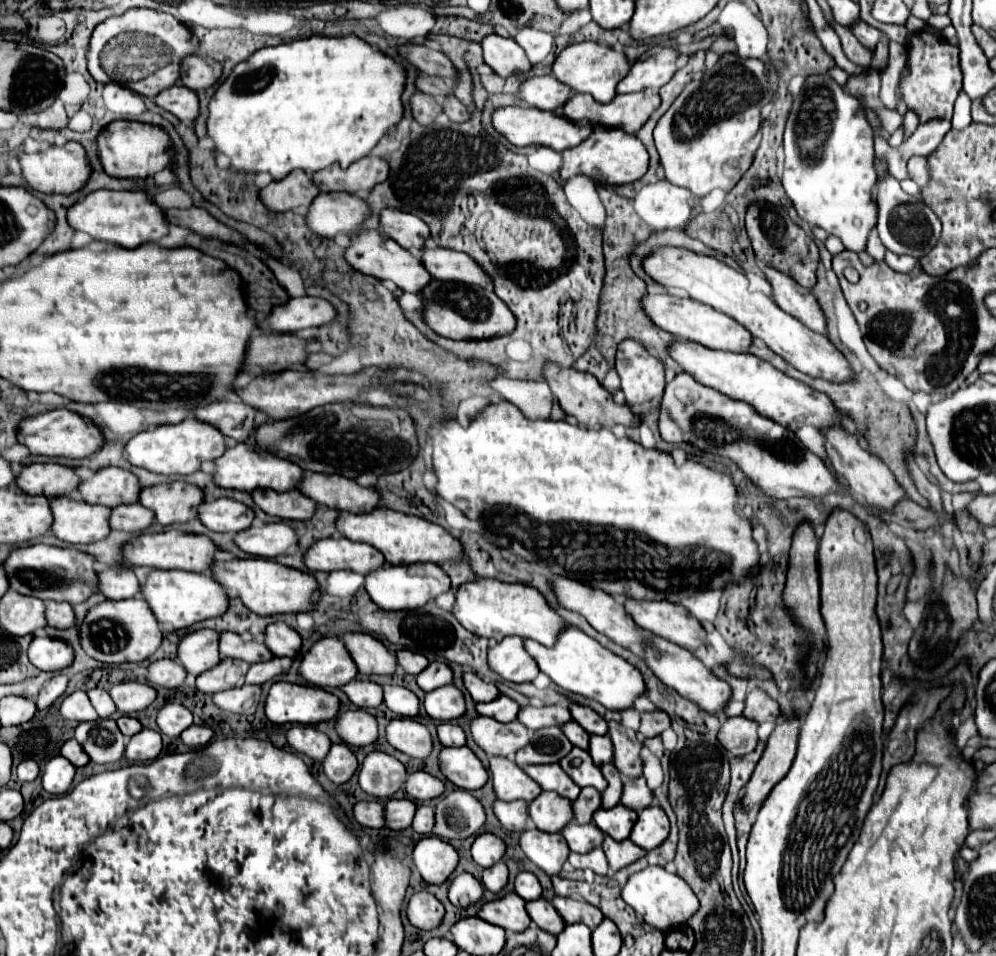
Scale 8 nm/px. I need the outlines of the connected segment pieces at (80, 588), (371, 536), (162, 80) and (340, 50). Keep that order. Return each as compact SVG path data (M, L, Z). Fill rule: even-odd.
M31 545L11 551L9 559L5 561L5 569L9 573L11 589L21 595L39 597L43 601L65 601L69 605L79 605L87 601L97 587L97 571L95 571L95 557L89 553L83 553L75 547L51 547L51 545Z
M383 507L361 515L341 513L337 519L337 529L351 541L361 541L377 547L391 565L409 565L419 561L447 563L447 561L459 561L463 557L461 541L455 539L451 533L447 533L441 525L435 525L415 515L383 509Z
M137 7L137 9L127 9L119 17L109 17L107 21L95 27L87 61L89 61L89 73L97 83L117 81L139 95L155 97L163 89L169 89L179 81L183 59L195 55L195 51L197 51L197 37L179 19L175 19L171 13ZM133 31L145 31L145 33L133 33ZM99 53L101 53L101 65L99 65ZM157 69L161 69L161 75L155 75Z
M313 35L265 47L239 63L217 89L209 103L207 131L215 141L215 149L231 159L233 169L249 173L267 171L275 181L287 177L293 169L315 173L333 163L349 167L353 161L365 157L389 127L401 121L405 79L407 69L399 61L357 35Z

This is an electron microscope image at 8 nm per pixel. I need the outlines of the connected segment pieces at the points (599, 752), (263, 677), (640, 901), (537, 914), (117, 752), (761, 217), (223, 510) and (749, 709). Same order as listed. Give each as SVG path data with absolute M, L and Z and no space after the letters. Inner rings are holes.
M593 735L591 737L591 749L589 749L593 761L597 767L605 765L605 763L611 763L613 761L613 743L607 735Z
M273 657L271 661L263 661L263 663L255 663L251 665L251 669L247 671L247 683L255 683L255 685L263 685L267 681L271 681L273 677L285 673L291 667L291 659L289 657Z
M647 867L631 875L621 895L625 903L633 907L633 911L641 915L647 925L659 931L667 931L669 927L677 927L679 923L687 923L693 917L693 913L697 913L697 907L699 907L699 899L693 893L693 889L685 883L685 879L665 871L663 867Z
M545 899L529 901L527 903L527 913L541 929L545 929L553 935L559 935L565 929L565 923L561 923L561 917L557 915L557 911L553 911L553 905Z
M113 719L79 723L75 727L75 739L95 763L115 763L125 751L125 737Z
M765 201L753 203L747 211L745 227L747 227L749 239L753 243L755 255L763 265L779 269L781 273L793 277L805 289L815 287L815 283L817 283L815 271L817 271L817 265L819 265L819 249L813 243L813 239L799 225L795 225L781 207L765 203Z
M229 497L205 501L199 507L199 519L211 531L227 531L227 533L245 531L245 529L249 529L253 517L255 517L255 513L251 507L247 507L235 499L229 499Z
M755 687L745 699L743 715L747 719L755 719L759 723L765 723L765 721L769 721L769 715L781 715L781 711L779 711L779 705L775 699L771 699L763 689Z

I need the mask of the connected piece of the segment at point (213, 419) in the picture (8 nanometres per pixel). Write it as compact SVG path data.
M219 401L207 407L199 407L195 413L201 421L215 425L223 435L233 437L235 441L247 441L249 431L257 427L255 417L259 411L255 407L245 407L243 403Z

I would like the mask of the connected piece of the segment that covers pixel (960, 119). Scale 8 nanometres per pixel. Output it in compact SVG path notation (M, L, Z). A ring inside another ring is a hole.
M961 91L961 95L957 97L951 123L953 123L953 129L965 129L971 123L971 99L969 95L965 95L965 91Z

